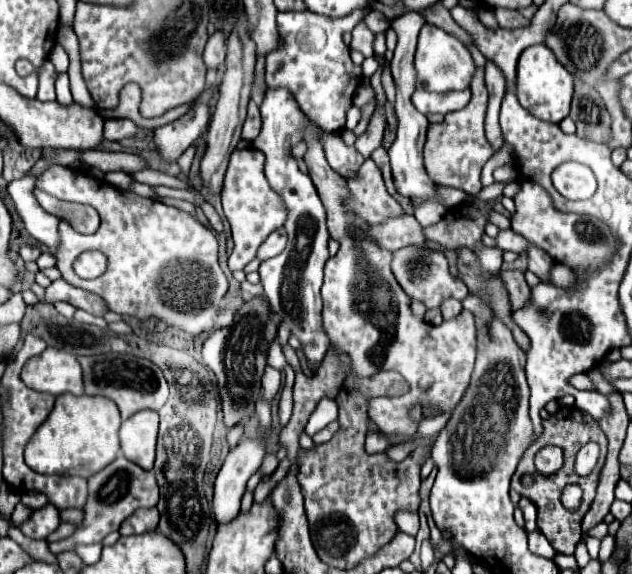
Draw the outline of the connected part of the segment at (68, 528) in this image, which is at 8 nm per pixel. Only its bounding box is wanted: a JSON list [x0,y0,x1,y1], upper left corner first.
[48,522,76,542]

